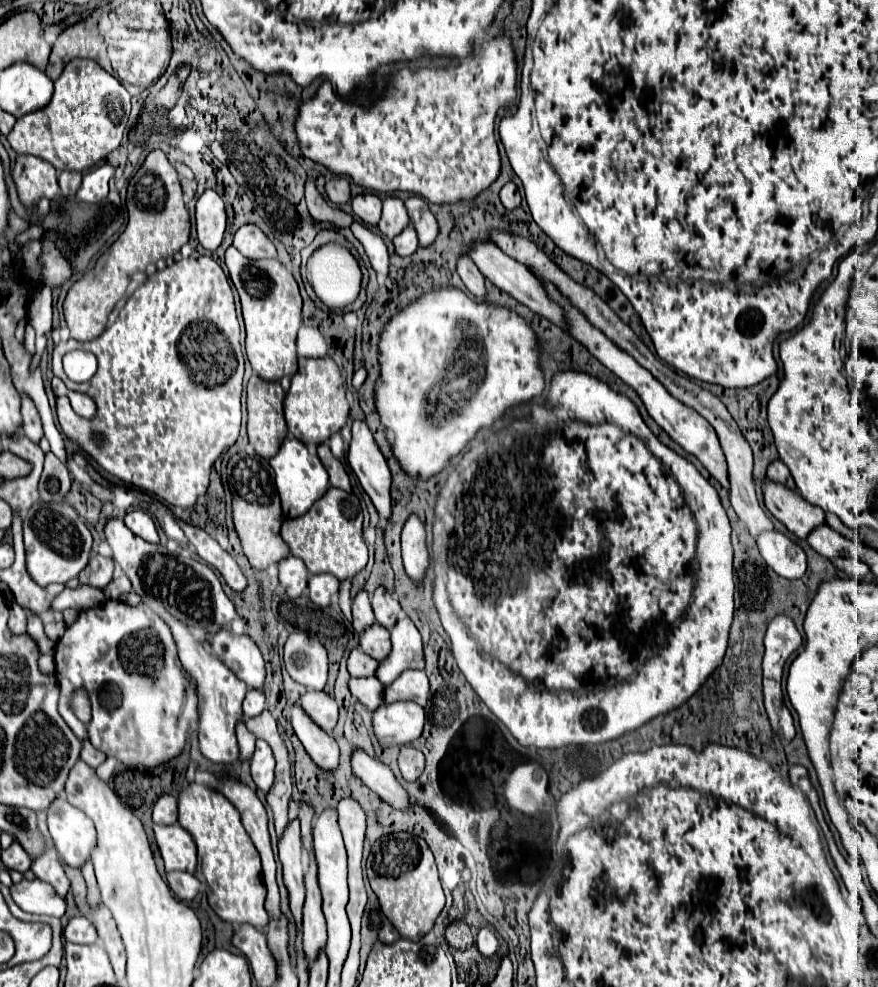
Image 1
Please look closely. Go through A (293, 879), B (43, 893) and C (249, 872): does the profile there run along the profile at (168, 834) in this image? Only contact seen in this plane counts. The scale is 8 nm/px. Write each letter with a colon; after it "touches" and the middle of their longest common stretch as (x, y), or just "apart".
A: apart
B: apart
C: touches (193, 841)

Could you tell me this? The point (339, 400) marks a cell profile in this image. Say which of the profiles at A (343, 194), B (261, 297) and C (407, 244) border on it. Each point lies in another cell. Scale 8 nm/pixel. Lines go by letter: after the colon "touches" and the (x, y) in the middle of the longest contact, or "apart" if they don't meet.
A: apart
B: touches (297, 367)
C: apart

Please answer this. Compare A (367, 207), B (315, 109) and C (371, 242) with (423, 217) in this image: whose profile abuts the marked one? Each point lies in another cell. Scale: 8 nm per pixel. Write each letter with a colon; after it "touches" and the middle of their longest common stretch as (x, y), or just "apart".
A: apart
B: touches (421, 197)
C: apart

